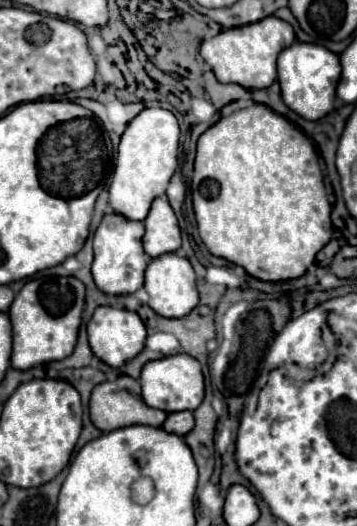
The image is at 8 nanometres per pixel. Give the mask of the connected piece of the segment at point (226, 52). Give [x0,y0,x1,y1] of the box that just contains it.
[201,16,293,90]

